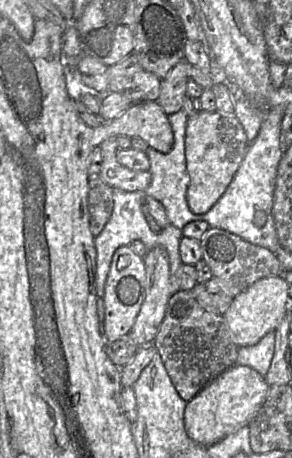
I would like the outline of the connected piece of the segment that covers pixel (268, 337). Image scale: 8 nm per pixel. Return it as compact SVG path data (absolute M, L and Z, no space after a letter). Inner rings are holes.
M275 332L265 334L252 346L239 347L235 365L249 366L265 377L275 349Z

